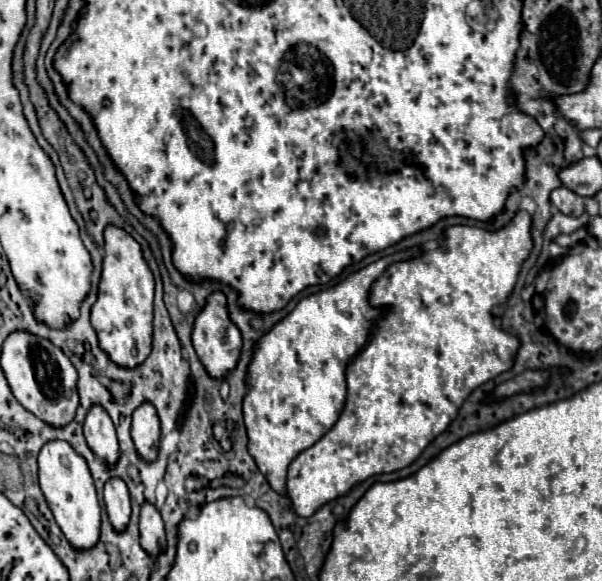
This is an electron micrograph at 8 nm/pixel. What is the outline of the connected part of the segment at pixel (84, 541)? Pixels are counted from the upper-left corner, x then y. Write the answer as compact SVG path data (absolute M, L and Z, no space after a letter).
M50 441L40 451L38 467L42 493L68 543L76 551L92 549L100 539L100 503L86 461L78 457L78 453L74 453L74 449L66 445L66 441Z

